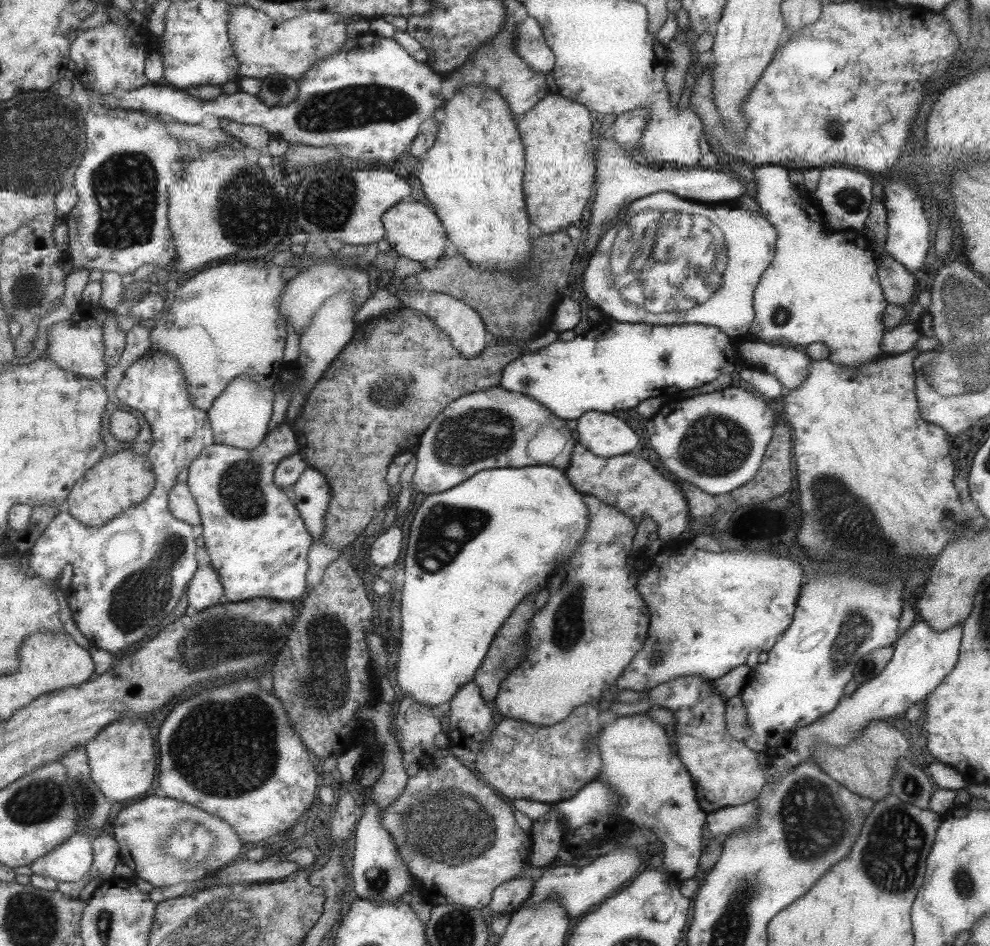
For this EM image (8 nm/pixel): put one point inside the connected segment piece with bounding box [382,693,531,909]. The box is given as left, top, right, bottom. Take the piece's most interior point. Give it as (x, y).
(458, 839)

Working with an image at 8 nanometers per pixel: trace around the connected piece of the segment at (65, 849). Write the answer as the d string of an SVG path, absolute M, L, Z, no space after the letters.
M77 833L72 836L65 844L50 852L46 857L37 859L30 867L32 874L47 876L59 882L79 882L79 880L90 880L91 868L94 863L93 837L87 834Z

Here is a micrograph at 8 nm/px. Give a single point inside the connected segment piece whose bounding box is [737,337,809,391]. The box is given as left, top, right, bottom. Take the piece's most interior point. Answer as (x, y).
(788, 363)

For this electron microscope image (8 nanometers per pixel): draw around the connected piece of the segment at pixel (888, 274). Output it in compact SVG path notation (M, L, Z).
M888 255L883 256L877 263L879 285L888 304L909 306L909 302L913 302L913 276Z

